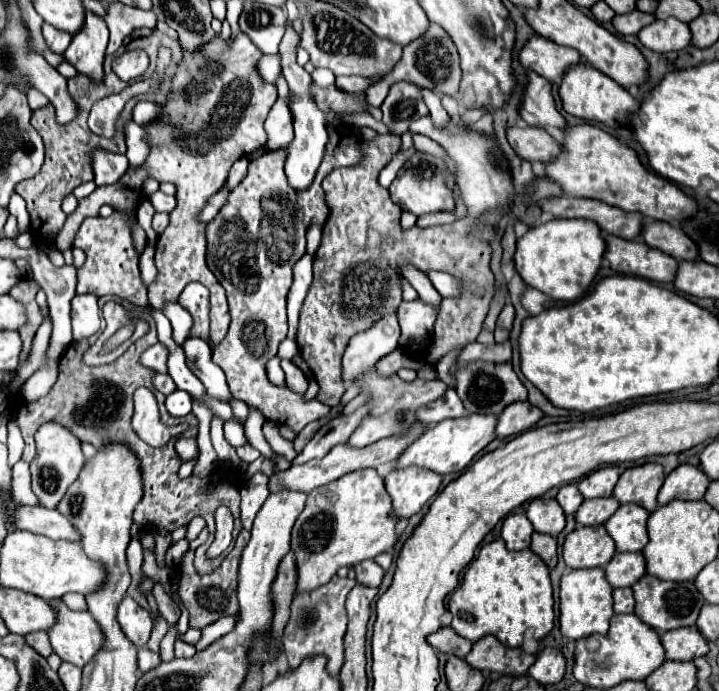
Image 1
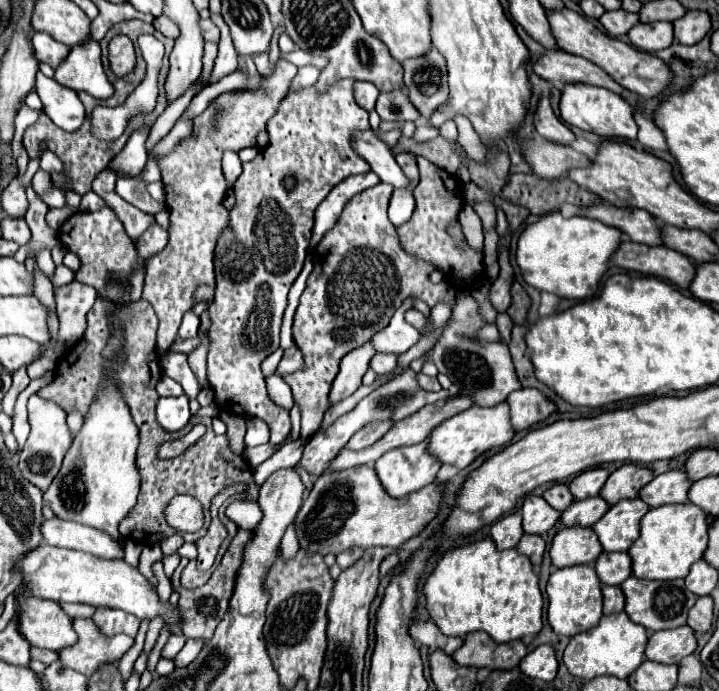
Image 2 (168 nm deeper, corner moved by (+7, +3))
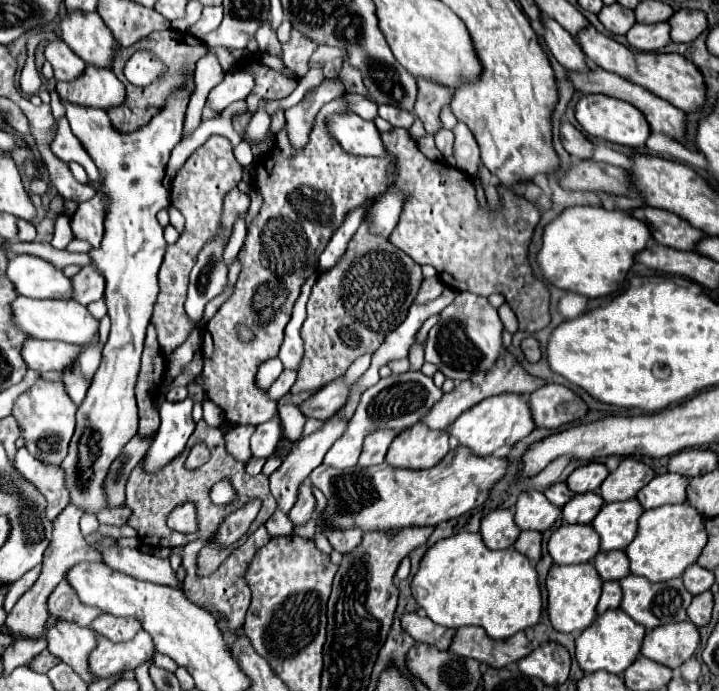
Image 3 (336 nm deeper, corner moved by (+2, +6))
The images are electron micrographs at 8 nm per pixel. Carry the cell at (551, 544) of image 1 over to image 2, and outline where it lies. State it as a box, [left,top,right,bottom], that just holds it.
[516,534,546,568]

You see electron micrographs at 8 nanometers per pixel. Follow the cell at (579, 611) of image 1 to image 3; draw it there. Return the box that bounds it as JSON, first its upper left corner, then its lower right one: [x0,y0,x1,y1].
[545,563,601,633]

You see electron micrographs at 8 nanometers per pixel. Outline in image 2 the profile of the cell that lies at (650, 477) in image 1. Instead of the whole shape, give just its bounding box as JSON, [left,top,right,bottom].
[600,464,654,504]

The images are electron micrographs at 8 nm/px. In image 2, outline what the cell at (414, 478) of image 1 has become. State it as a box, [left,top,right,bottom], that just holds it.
[376,442,440,498]

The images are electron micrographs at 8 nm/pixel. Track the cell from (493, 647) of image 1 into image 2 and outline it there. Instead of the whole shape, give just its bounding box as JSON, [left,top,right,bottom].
[452,632,528,670]

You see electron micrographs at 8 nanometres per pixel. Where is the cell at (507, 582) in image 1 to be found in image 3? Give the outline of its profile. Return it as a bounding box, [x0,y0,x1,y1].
[411,533,541,639]

